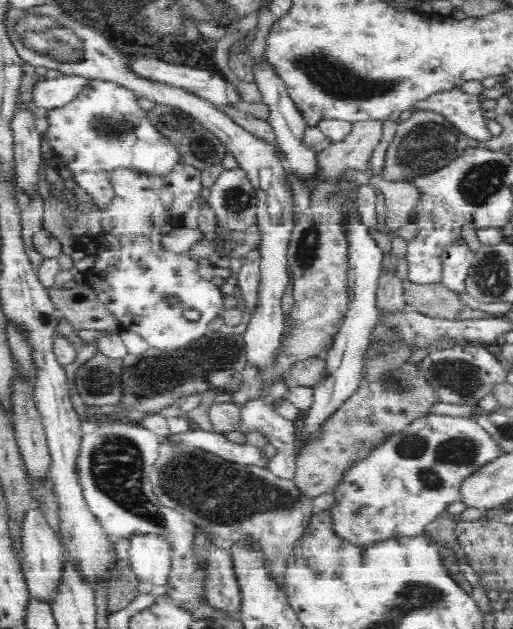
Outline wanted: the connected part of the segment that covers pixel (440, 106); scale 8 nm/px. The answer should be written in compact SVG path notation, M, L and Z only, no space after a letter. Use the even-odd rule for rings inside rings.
M453 89L453 91L437 93L425 101L418 102L414 107L443 114L469 139L480 142L493 139L489 123L483 118L484 110L481 108L478 95Z

